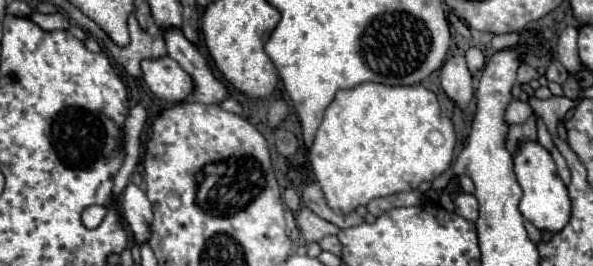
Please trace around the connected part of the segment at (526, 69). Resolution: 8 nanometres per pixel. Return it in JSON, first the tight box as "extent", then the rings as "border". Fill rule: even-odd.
{"extent":[517,63,539,85],"border":[[[523,63],[521,69],[519,69],[517,83],[519,83],[519,85],[525,85],[525,83],[529,83],[529,81],[533,81],[533,79],[539,79],[539,73],[537,73],[533,67],[529,67],[527,63]]]}

